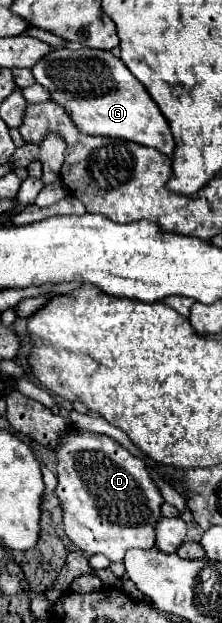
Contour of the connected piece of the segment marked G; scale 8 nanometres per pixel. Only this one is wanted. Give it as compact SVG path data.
M58 48L36 62L32 74L36 82L50 92L52 100L66 110L82 134L122 138L172 156L174 140L166 118L146 88L112 52L94 48Z

